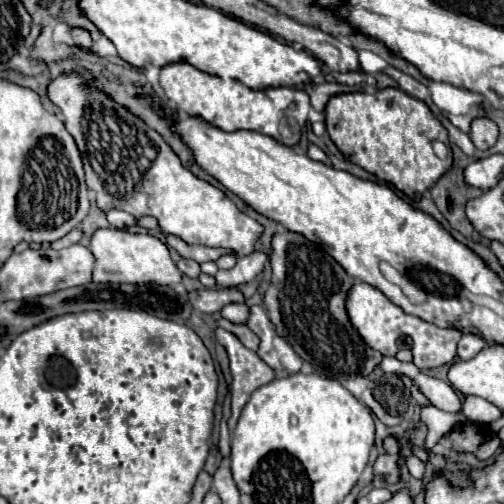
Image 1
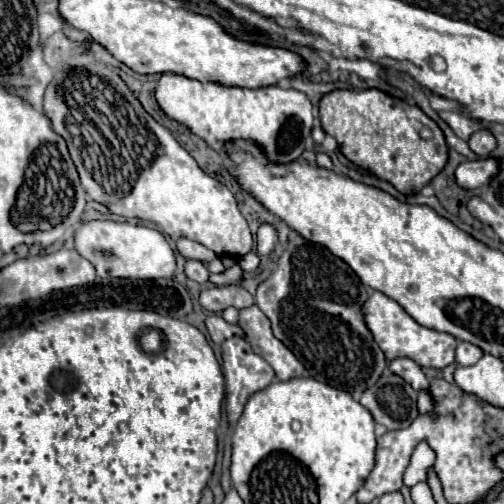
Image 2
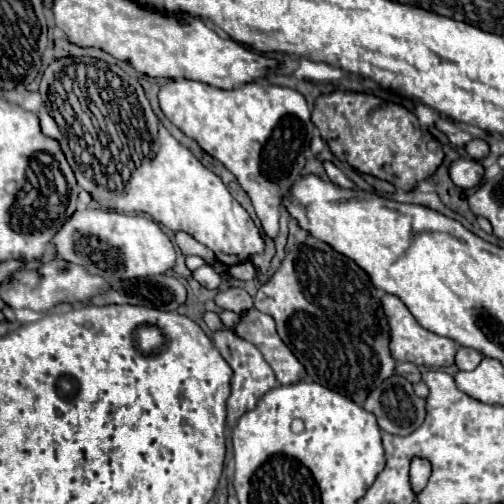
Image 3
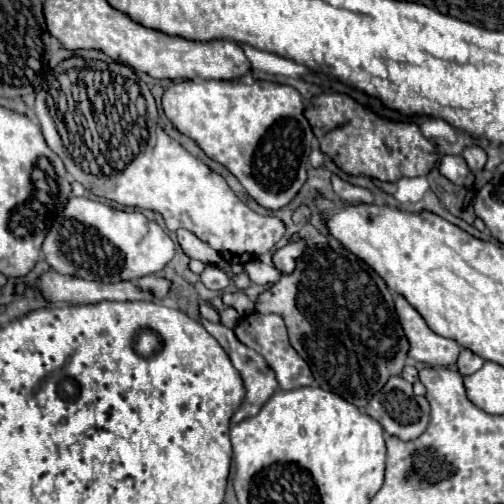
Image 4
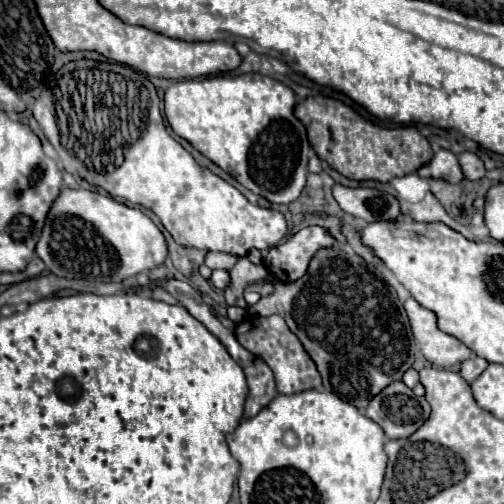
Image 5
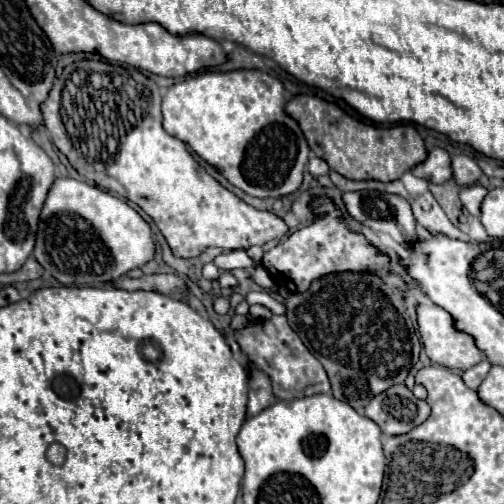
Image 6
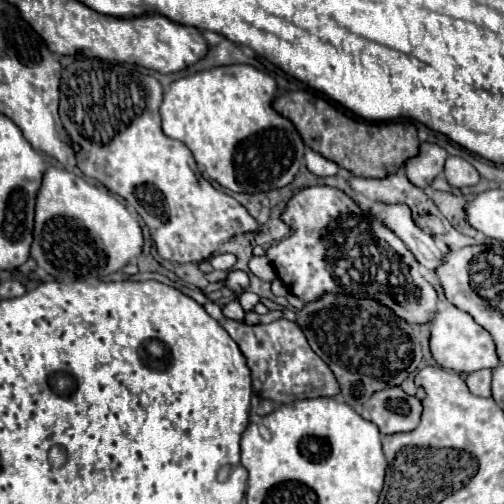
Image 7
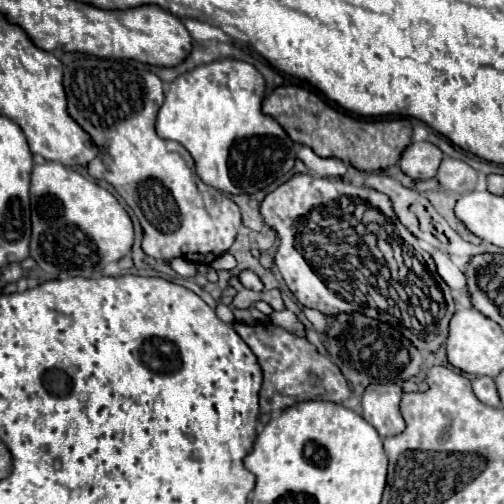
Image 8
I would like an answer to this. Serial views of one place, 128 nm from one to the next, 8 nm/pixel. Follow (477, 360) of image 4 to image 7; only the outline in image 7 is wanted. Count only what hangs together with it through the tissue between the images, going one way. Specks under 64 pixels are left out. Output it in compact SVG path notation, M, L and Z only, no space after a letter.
M478 370L468 374L466 384L470 388L470 392L474 396L482 396L482 398L490 398L492 390L490 390L490 382L492 382L492 372L490 370Z

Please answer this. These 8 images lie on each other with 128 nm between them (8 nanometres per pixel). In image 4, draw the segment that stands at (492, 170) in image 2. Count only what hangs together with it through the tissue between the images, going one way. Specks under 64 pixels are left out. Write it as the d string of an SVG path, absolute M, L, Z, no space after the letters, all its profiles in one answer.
M442 156L438 162L438 170L442 176L446 176L454 184L470 186L474 182L474 174L470 172L462 156Z

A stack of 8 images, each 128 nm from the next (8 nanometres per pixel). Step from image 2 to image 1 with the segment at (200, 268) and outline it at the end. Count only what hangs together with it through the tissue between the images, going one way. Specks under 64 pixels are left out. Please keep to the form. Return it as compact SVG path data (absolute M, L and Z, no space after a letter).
M182 258L176 266L178 266L178 270L180 270L182 274L186 274L186 276L190 276L190 278L198 278L198 276L200 276L200 264L198 264L196 260L186 260L186 258Z

